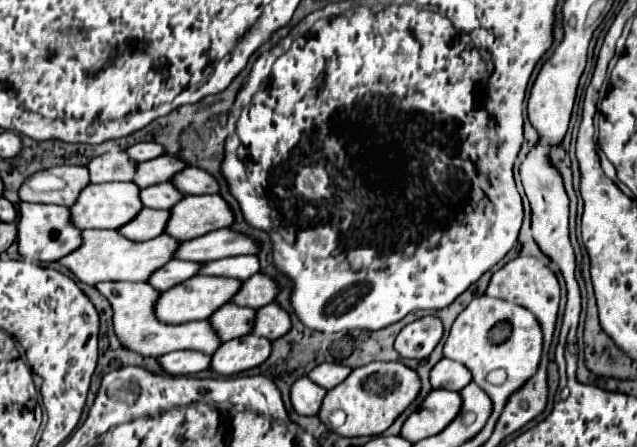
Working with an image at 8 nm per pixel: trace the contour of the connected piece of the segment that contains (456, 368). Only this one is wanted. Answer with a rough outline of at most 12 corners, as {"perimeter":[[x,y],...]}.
{"perimeter":[[441,359],[429,371],[433,389],[459,391],[471,381],[461,363]]}

